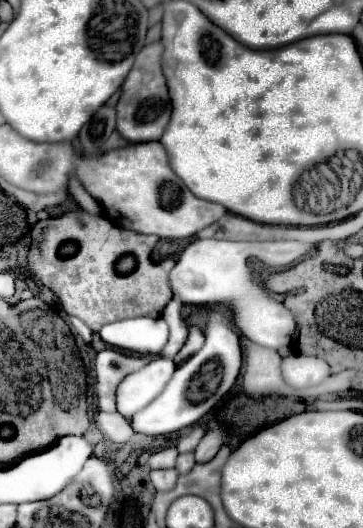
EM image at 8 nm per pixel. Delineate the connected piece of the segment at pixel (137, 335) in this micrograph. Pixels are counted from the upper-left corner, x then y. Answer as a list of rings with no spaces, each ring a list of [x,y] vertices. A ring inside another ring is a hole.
[[[135,317],[105,325],[99,335],[115,349],[137,355],[153,355],[153,339],[167,339],[169,329],[161,317]]]

